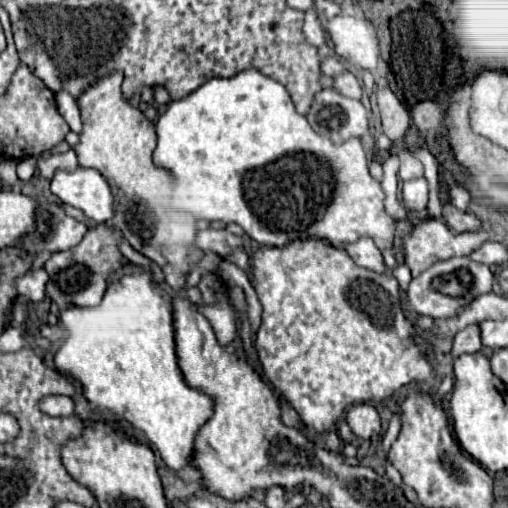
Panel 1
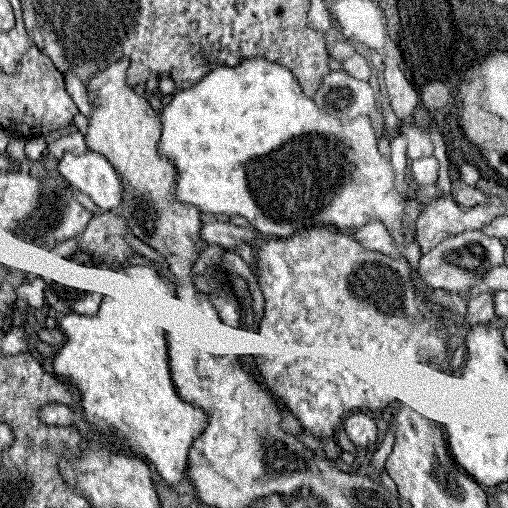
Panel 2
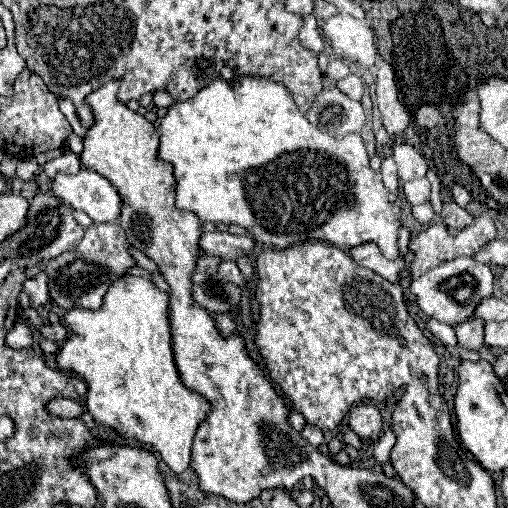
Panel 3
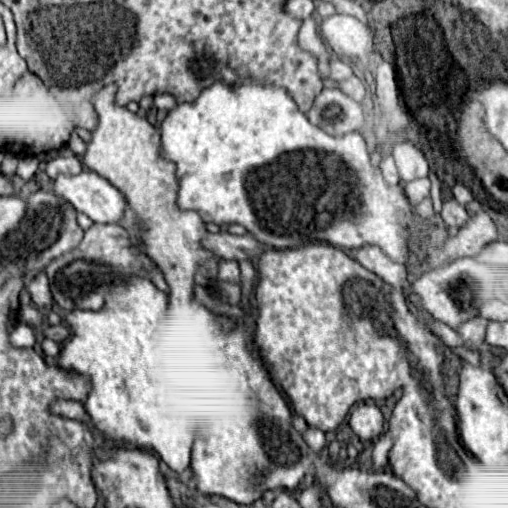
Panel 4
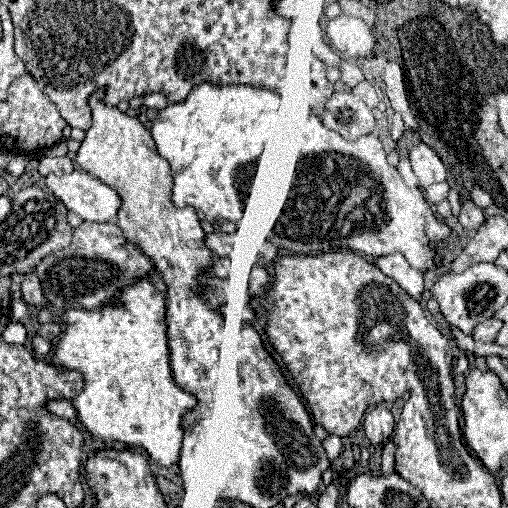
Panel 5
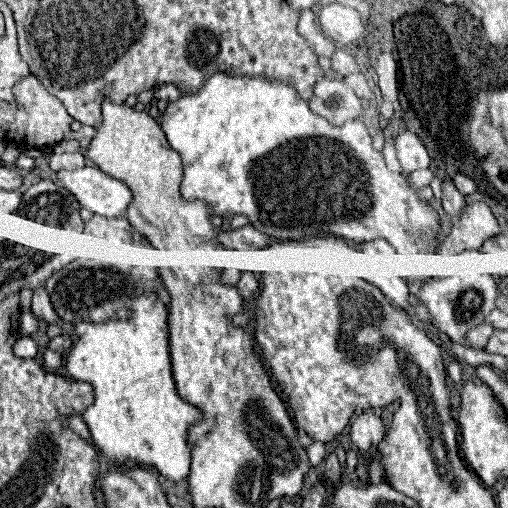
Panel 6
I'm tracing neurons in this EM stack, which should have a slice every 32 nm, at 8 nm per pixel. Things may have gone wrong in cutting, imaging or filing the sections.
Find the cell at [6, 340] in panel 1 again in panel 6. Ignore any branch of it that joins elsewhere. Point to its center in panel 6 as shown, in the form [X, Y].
[27, 348]

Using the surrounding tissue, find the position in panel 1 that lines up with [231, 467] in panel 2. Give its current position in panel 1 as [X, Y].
[235, 457]

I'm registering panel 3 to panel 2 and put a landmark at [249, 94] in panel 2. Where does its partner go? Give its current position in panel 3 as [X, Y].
[244, 106]

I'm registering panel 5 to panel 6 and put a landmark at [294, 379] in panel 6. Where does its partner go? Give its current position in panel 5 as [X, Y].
[312, 374]

